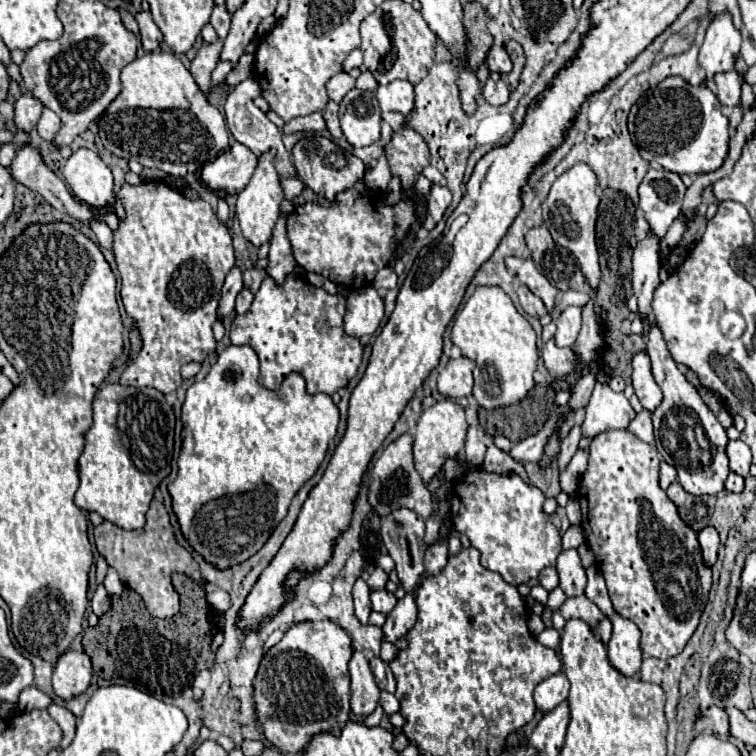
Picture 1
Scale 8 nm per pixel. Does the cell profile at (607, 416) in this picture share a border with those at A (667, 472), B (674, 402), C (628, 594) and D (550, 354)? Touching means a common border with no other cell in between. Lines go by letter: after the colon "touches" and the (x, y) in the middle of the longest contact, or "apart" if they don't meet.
A: apart
B: apart
C: touches (609, 430)
D: apart

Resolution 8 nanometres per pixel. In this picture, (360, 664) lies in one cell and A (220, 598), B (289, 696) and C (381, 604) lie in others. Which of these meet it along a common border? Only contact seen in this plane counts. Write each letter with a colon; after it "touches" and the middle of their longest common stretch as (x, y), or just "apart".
A: apart
B: touches (350, 683)
C: apart

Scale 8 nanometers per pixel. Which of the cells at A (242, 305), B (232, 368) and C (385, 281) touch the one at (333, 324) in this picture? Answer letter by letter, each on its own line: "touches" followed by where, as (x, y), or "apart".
A: touches (249, 307)
B: touches (284, 378)
C: apart

